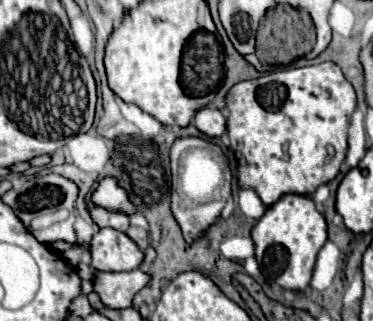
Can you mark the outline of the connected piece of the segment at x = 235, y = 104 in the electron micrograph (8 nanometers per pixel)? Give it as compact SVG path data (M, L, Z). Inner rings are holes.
M322 62L304 68L276 68L256 80L238 82L226 96L226 108L230 150L238 160L238 184L254 190L270 208L284 194L310 196L318 186L336 178L346 158L346 130L356 110L356 94L334 62Z

